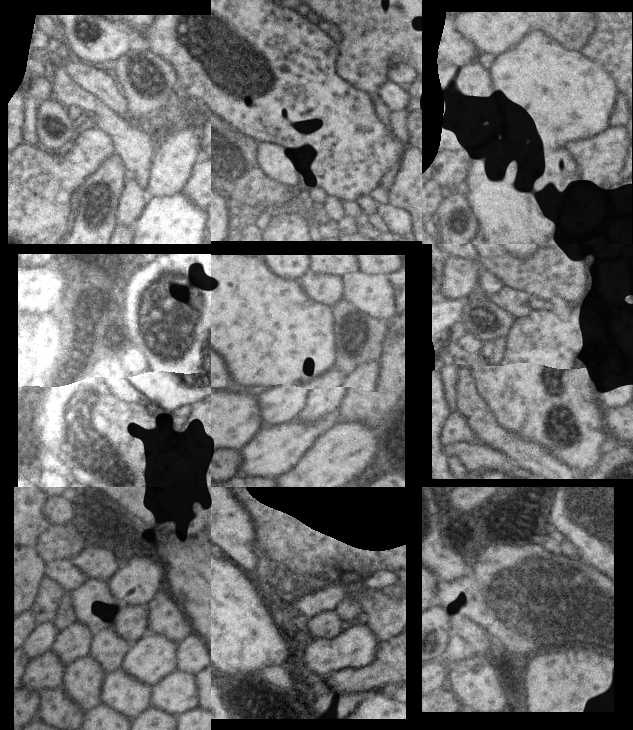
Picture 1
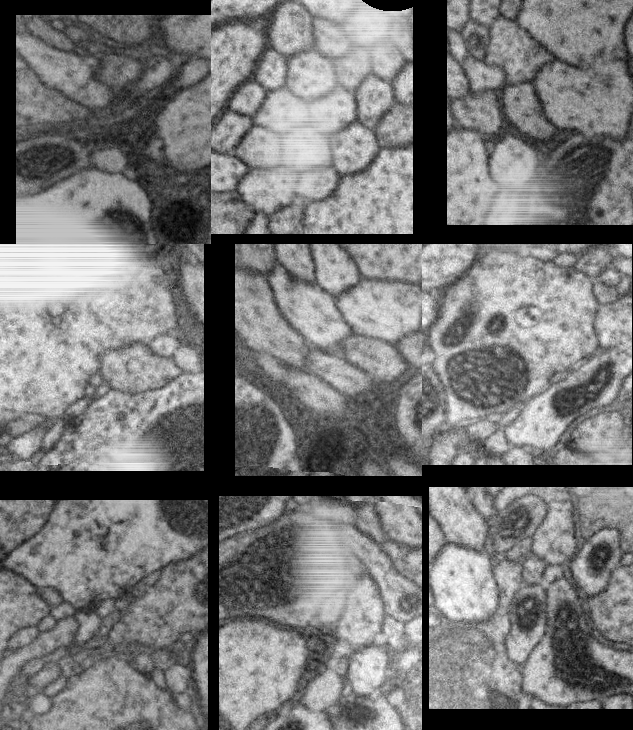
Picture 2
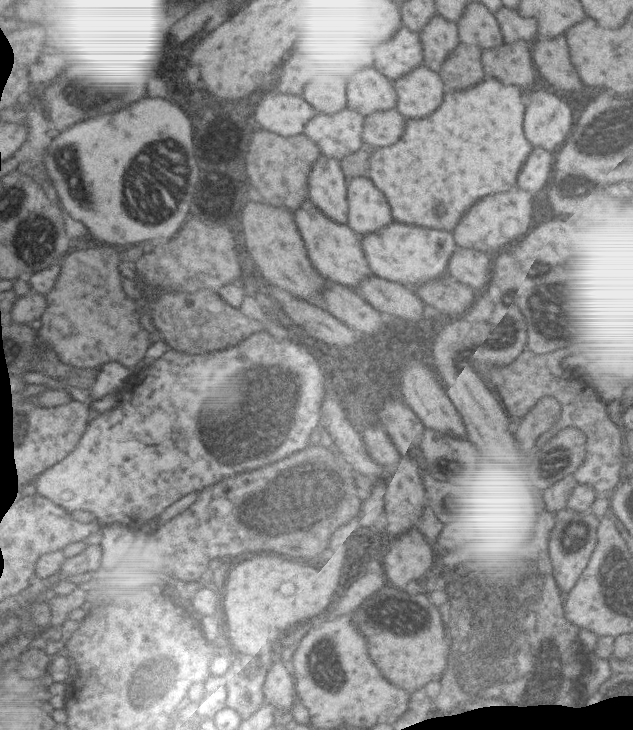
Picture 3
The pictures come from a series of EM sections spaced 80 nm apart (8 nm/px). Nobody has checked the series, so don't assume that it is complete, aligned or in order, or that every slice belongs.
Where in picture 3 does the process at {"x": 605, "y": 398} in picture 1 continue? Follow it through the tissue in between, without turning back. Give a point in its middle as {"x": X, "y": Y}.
{"x": 471, "y": 268}

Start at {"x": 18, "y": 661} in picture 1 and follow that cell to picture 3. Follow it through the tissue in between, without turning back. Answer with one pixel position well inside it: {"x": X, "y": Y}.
{"x": 513, "y": 27}

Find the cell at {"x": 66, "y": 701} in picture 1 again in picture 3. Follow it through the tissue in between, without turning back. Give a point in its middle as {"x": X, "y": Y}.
{"x": 464, "y": 68}

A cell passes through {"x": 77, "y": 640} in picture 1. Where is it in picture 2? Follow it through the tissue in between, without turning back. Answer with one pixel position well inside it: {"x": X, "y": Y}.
{"x": 386, "y": 61}

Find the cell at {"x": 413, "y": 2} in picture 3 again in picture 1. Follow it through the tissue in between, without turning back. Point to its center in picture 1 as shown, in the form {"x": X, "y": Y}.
{"x": 110, "y": 650}

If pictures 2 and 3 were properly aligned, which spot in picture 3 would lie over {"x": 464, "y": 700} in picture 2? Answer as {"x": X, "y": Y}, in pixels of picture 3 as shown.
{"x": 509, "y": 633}

